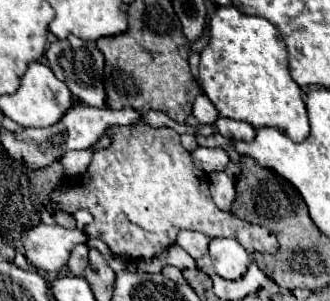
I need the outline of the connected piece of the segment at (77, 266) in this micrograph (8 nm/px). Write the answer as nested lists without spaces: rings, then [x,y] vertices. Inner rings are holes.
[[[81,243],[81,245],[75,245],[73,251],[71,251],[71,257],[67,261],[67,267],[73,275],[83,275],[85,267],[87,267],[87,245]]]

